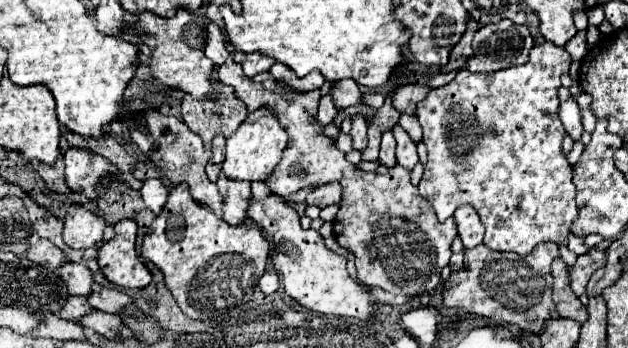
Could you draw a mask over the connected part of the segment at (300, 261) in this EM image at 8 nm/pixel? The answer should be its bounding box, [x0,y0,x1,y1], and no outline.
[247,194,373,320]

